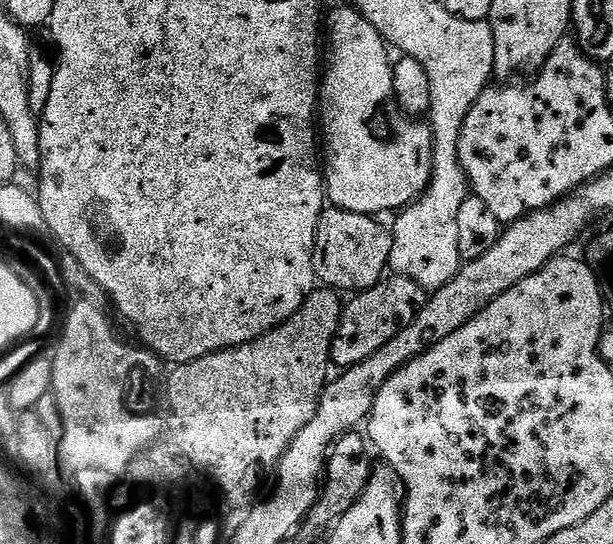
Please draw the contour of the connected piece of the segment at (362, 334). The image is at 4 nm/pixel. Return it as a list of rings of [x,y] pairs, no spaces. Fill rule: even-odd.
[[[401,276],[383,277],[371,290],[355,293],[351,297],[354,299],[347,301],[342,311],[338,335],[334,337],[330,349],[331,363],[335,367],[338,365],[338,368],[345,368],[368,360],[368,356],[384,348],[392,336],[401,332],[418,315],[427,297],[427,291],[423,290],[419,282]]]

